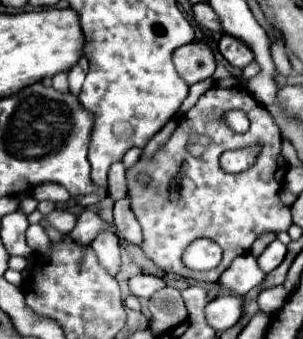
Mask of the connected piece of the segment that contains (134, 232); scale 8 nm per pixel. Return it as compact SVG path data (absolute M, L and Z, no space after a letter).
M122 197L114 203L114 225L118 225L118 229L122 229L124 237L134 243L134 245L142 245L142 229L134 217L134 213L130 211L128 205L128 197Z

